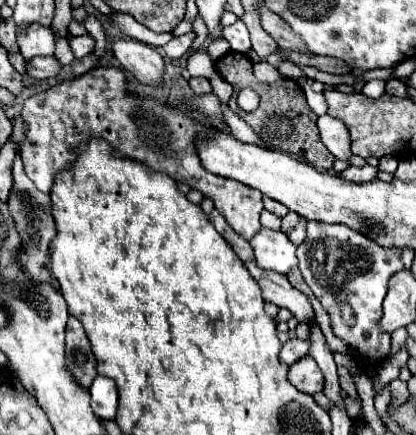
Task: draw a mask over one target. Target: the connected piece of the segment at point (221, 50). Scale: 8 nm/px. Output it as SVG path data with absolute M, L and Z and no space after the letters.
M225 39L212 41L207 48L208 54L215 62L224 57L230 50L230 44Z

